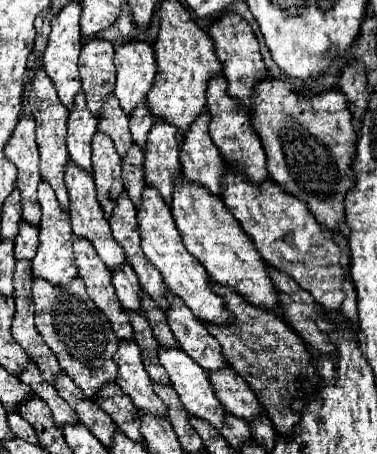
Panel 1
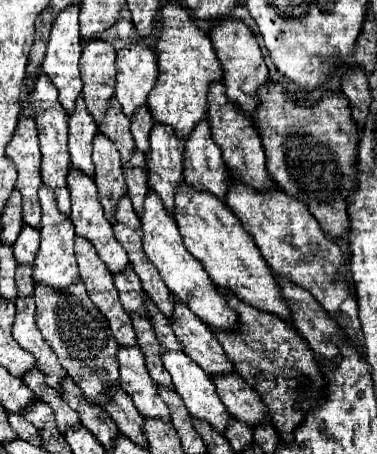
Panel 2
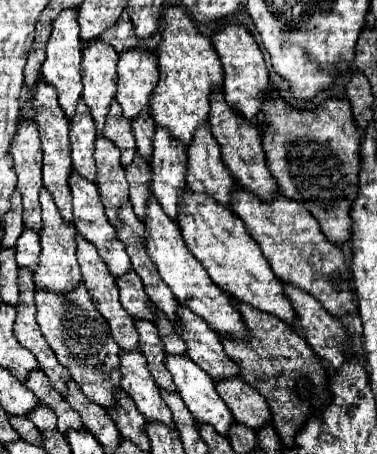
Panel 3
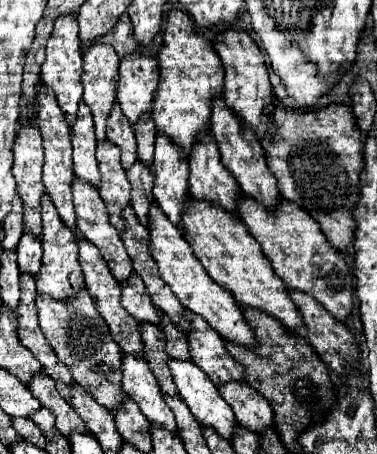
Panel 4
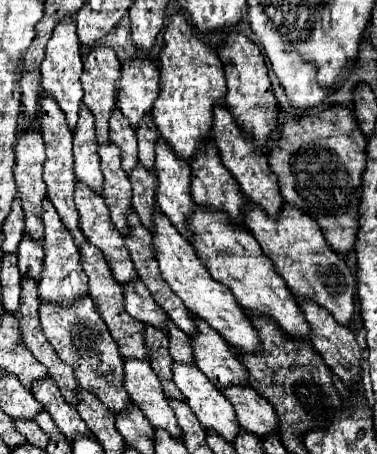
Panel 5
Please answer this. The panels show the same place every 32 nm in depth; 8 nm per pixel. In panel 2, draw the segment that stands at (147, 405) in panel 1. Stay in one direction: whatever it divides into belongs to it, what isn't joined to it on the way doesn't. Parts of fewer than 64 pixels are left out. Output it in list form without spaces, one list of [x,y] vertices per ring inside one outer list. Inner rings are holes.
[[[136,346],[120,348],[116,358],[120,364],[120,386],[124,392],[132,396],[138,412],[146,418],[158,418],[170,422],[168,406],[156,392],[156,384],[148,376],[148,370],[144,368],[144,356],[140,348]]]

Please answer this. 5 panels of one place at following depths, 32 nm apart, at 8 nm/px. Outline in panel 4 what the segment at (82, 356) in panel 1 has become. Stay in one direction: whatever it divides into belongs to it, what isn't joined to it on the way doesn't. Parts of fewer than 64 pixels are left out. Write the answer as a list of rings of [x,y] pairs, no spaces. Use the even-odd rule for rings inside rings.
[[[82,290],[68,304],[38,294],[36,308],[46,340],[54,348],[60,362],[64,362],[72,370],[76,384],[80,384],[88,394],[96,396],[96,400],[108,410],[120,408],[126,398],[126,394],[122,392],[122,352],[110,336],[110,330],[104,318],[98,314],[90,294]]]

